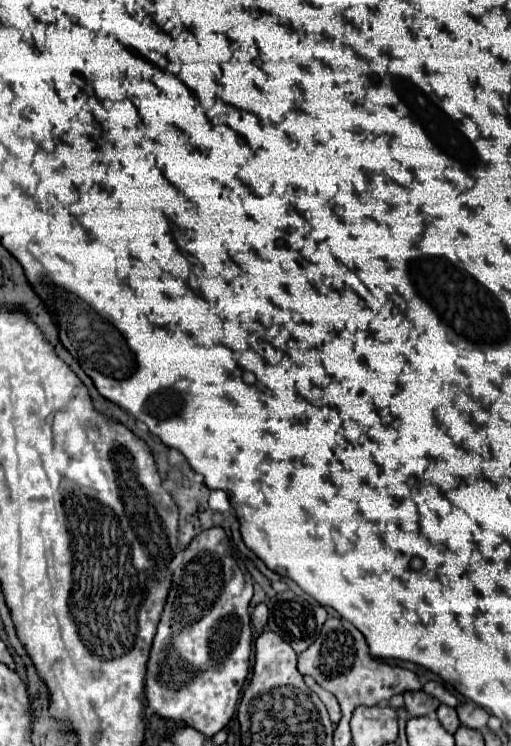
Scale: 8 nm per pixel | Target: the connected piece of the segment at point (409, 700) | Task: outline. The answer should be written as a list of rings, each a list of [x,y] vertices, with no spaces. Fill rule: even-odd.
[[[419,690],[419,692],[405,692],[405,710],[409,712],[409,716],[427,716],[427,714],[435,714],[435,710],[439,708],[439,700],[429,696],[427,692]]]

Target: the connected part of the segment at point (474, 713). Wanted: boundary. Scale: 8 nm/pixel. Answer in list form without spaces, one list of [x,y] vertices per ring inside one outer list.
[[[465,702],[465,704],[457,706],[457,714],[459,714],[461,724],[467,728],[473,728],[473,730],[485,728],[487,720],[489,720],[489,712],[473,702]]]

